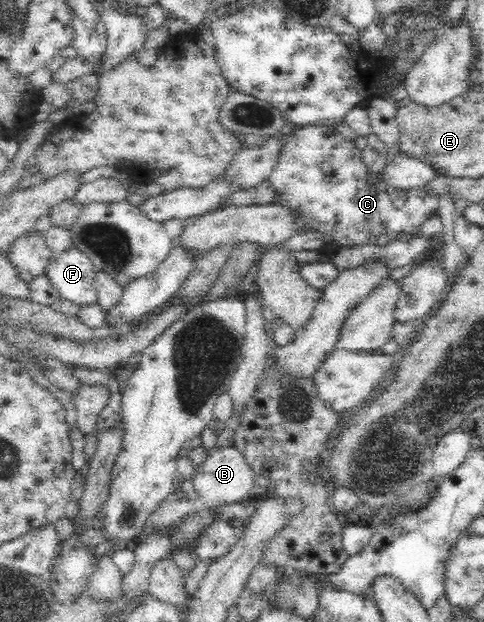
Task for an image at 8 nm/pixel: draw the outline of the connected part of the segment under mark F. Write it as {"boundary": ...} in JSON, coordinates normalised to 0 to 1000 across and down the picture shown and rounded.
{"boundary":[[[149,395],[118,415],[101,413],[93,442],[128,481],[186,494],[207,490],[194,455],[196,434],[186,415]]]}

